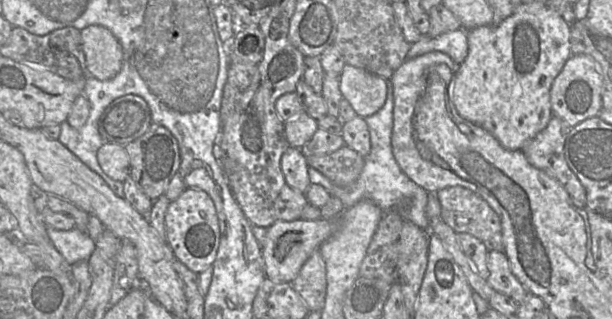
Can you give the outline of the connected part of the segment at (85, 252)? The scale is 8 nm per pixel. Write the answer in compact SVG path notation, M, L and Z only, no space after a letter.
M48 227L47 234L55 248L70 266L78 261L88 261L97 248L95 241L77 227L71 230L58 230Z

